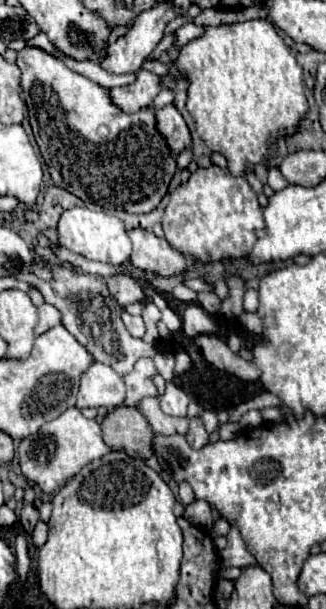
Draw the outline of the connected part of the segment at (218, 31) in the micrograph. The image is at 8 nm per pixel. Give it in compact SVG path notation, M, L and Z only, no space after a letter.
M267 20L207 26L199 38L193 38L179 50L175 66L189 82L187 110L195 120L197 134L213 152L221 152L227 158L229 172L233 176L243 176L249 166L265 164L267 140L271 136L285 136L287 132L295 132L299 120L309 110L303 92L303 68L299 66L291 48L283 42L277 30L267 24Z

